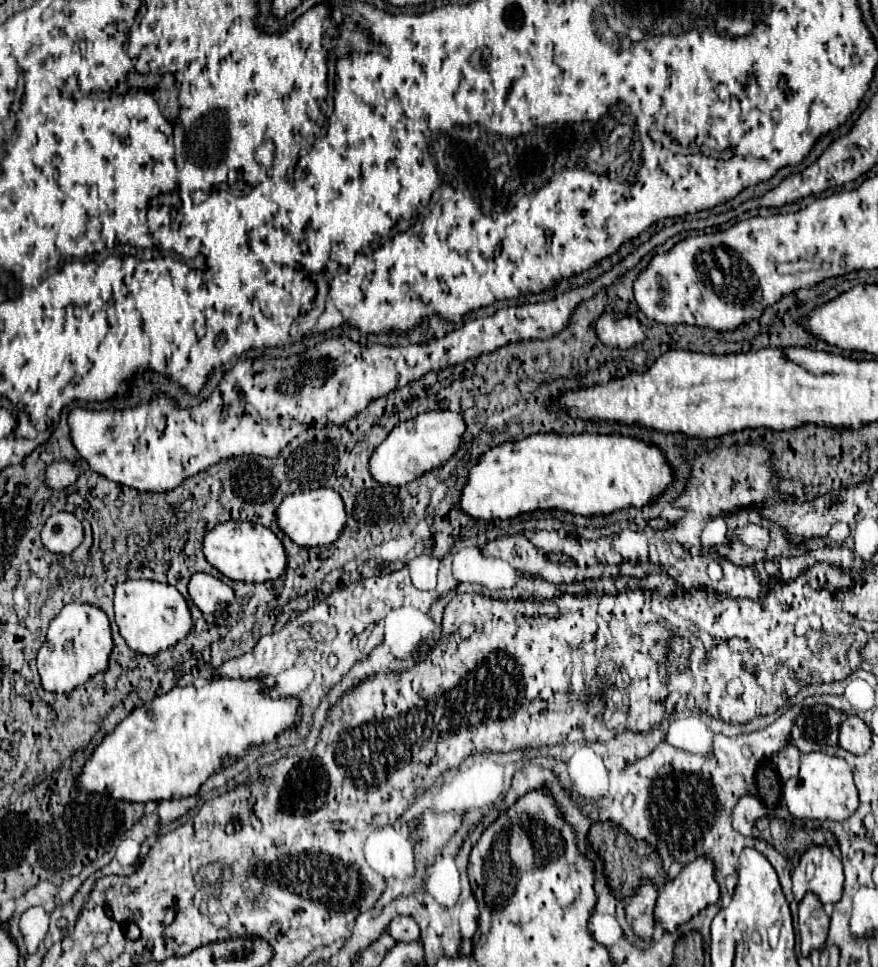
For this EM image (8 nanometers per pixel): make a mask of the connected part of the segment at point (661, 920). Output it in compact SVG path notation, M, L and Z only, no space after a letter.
M700 856L688 866L684 866L682 872L674 880L670 880L658 894L654 908L656 926L660 926L664 932L674 932L678 926L686 924L692 916L696 916L702 908L718 902L718 898L720 898L720 888L718 882L714 880L714 864L706 856Z

